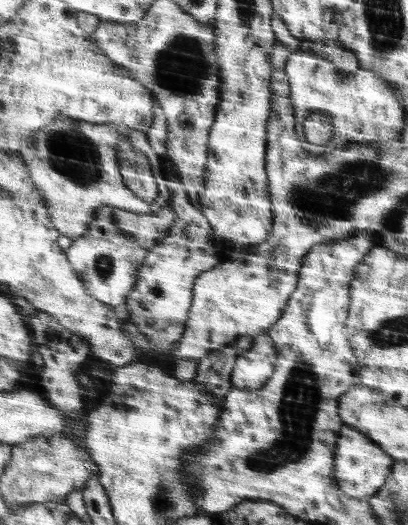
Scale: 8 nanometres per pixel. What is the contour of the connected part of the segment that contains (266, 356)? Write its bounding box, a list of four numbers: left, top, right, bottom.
[232,335,279,390]

